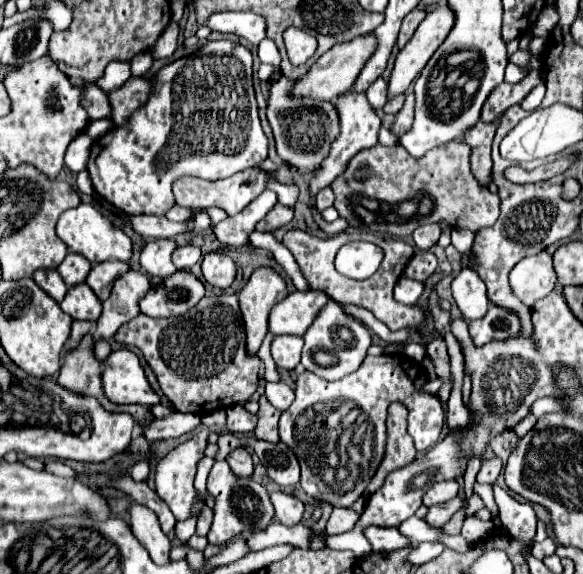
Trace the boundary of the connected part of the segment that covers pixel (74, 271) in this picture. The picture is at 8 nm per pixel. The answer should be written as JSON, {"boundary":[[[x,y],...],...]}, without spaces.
{"boundary":[[[70,252],[70,254],[62,260],[62,264],[58,266],[58,272],[60,272],[60,276],[66,280],[66,286],[76,286],[76,284],[80,284],[80,282],[86,280],[90,268],[92,268],[92,266],[90,266],[88,260],[84,260],[84,256]]]}

